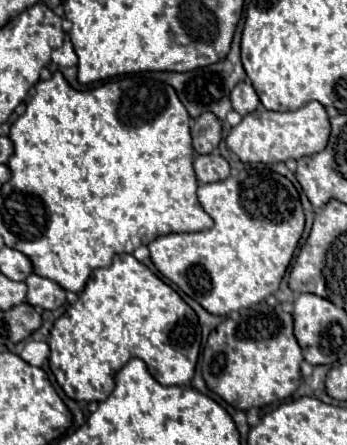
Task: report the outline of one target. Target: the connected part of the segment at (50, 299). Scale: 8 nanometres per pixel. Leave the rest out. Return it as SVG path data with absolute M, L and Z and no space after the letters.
M31 274L27 280L27 304L41 310L57 310L65 304L65 290L49 280L41 278L37 274Z

